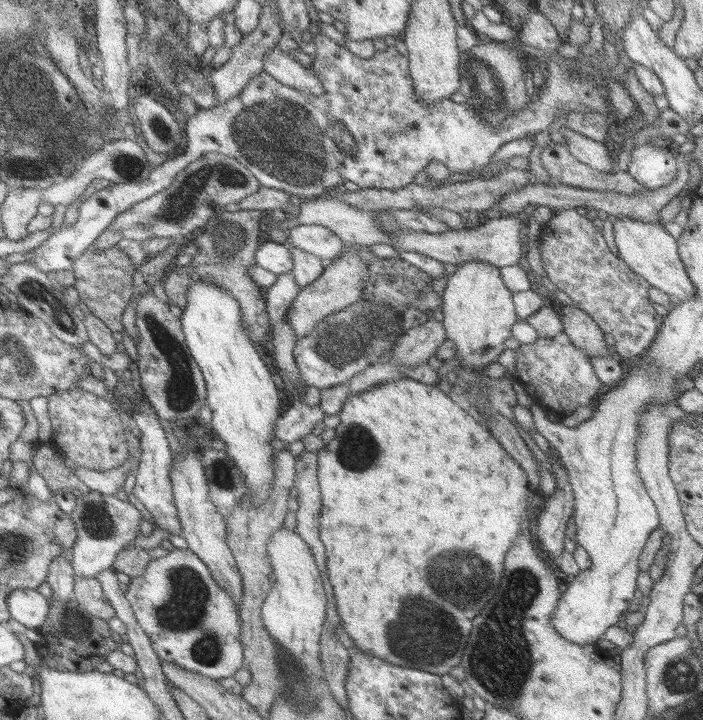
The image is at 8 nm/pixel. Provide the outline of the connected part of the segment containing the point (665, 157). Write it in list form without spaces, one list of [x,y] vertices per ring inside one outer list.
[[[654,144],[638,145],[630,154],[626,172],[634,177],[642,188],[656,190],[670,184],[676,177],[681,164],[679,156],[674,156],[669,147]]]

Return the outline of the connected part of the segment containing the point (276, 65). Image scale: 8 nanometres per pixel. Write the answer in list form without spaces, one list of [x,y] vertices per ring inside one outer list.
[[[277,46],[264,55],[264,72],[282,84],[310,95],[324,93],[320,80],[288,53],[282,52]]]

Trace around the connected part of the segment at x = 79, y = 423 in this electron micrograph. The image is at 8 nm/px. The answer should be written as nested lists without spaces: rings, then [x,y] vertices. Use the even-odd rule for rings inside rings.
[[[80,387],[51,394],[48,397],[48,414],[52,434],[50,445],[64,457],[70,471],[76,467],[106,472],[116,468],[128,459],[129,446],[125,430],[116,408],[106,398],[100,398]]]

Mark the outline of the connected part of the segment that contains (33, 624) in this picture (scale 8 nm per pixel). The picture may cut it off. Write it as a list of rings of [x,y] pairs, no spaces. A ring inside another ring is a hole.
[[[16,589],[8,593],[8,612],[26,628],[38,629],[46,622],[50,612],[49,600],[37,589]]]

